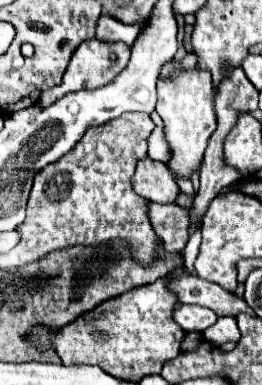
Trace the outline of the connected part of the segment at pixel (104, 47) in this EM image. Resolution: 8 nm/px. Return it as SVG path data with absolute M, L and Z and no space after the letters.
M95 38L83 42L83 44L75 50L75 54L73 54L73 58L71 58L71 62L69 62L69 66L67 66L67 70L65 70L63 82L61 82L59 86L49 88L45 94L41 94L39 104L41 104L43 108L47 108L47 106L51 106L53 102L57 102L57 98L63 98L63 96L69 94L69 92L95 90L95 88L101 88L101 86L113 82L113 78L127 66L129 56L131 56L131 48L129 48L127 44L123 44L123 42L107 44L107 42L95 40Z

